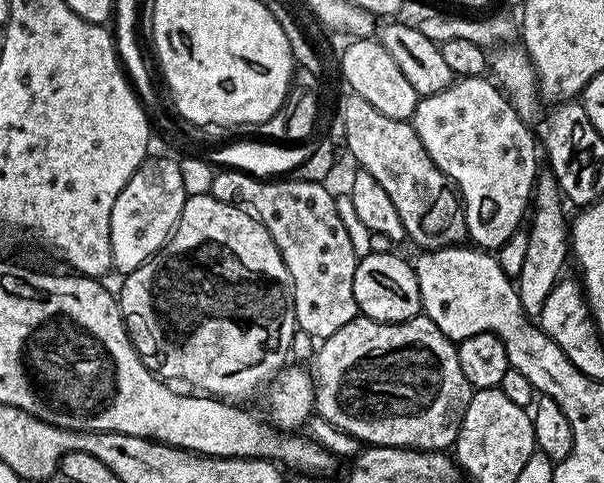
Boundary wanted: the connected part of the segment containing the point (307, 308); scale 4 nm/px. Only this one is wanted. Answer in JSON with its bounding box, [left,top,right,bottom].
[211,167,360,342]

